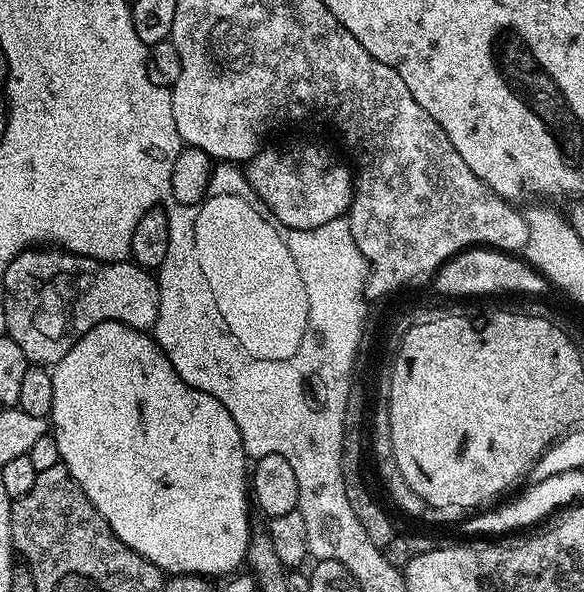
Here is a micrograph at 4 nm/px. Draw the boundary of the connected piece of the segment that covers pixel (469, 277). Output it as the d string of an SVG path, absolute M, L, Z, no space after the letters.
M475 247L458 253L457 256L450 258L435 272L433 281L438 292L448 295L444 297L472 297L468 295L488 295L484 297L490 297L492 293L520 292L526 295L536 295L548 287L546 278L530 265L528 261L515 254L508 254L501 250L492 250L488 247Z

